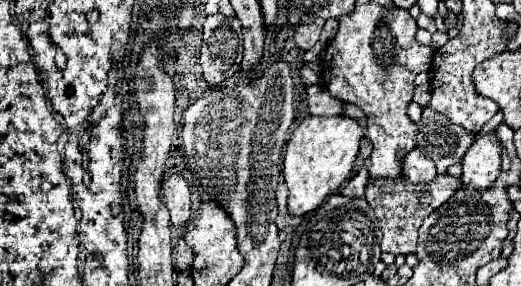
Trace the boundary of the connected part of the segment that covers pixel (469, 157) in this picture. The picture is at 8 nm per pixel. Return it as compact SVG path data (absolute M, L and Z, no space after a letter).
M493 132L479 136L463 156L461 182L475 188L489 188L495 184L501 172L501 154L501 140Z

